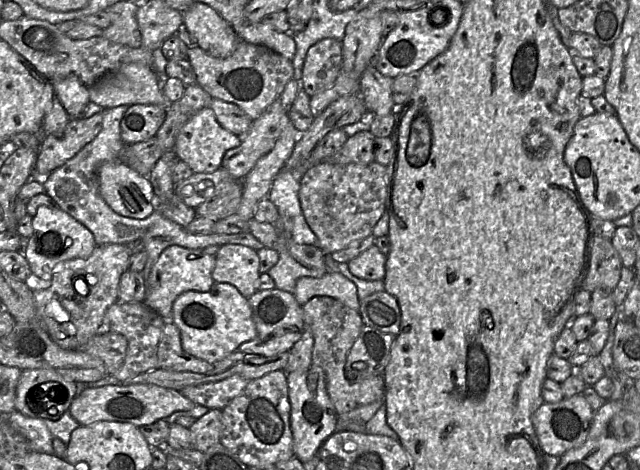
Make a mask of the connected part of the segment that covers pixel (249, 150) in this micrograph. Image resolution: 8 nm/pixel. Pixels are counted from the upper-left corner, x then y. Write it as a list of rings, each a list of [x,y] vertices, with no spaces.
[[[276,99],[256,119],[250,130],[241,137],[241,144],[229,149],[223,156],[222,167],[237,179],[244,179],[255,166],[257,161],[270,152],[282,129],[291,122],[289,114]]]

